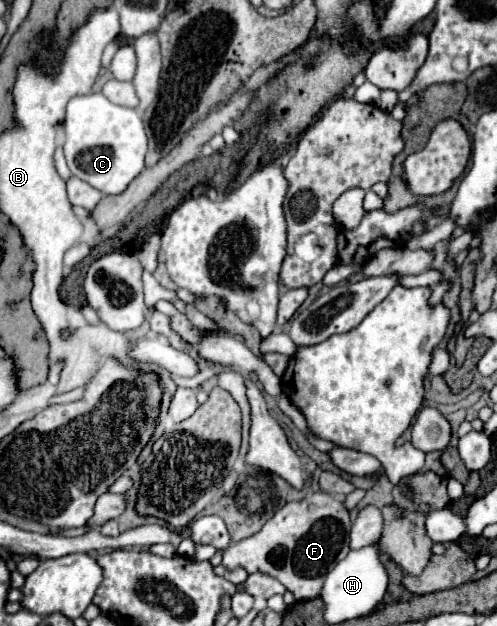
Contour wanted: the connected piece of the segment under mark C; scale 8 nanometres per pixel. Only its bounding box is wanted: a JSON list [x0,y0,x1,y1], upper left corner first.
[64,92,148,194]

